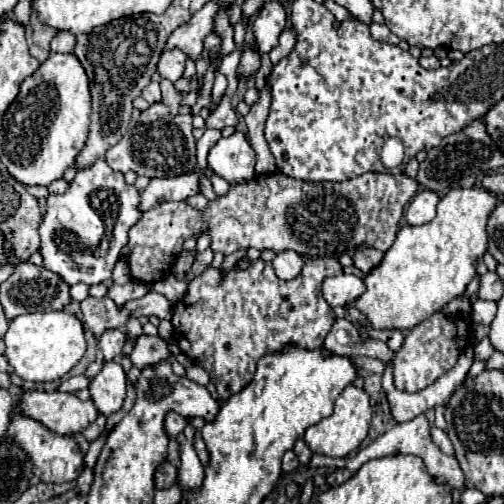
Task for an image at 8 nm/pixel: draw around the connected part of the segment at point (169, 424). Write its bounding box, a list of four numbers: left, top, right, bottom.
[164,411,186,437]

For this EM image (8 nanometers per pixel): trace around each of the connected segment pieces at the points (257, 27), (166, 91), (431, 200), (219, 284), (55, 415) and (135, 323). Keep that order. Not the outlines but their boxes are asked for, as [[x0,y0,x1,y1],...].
[[254,1,286,53],[160,79,182,115],[404,189,438,225],[171,257,342,401],[20,391,100,435],[124,319,142,355]]

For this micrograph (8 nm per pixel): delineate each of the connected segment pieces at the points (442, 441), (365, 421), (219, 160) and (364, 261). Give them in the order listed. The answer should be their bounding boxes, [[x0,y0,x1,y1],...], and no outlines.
[[432,427,454,455],[304,385,372,457],[208,133,256,185],[352,247,384,273]]

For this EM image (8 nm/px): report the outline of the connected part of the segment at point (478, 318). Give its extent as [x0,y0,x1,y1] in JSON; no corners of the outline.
[472,299,496,325]

